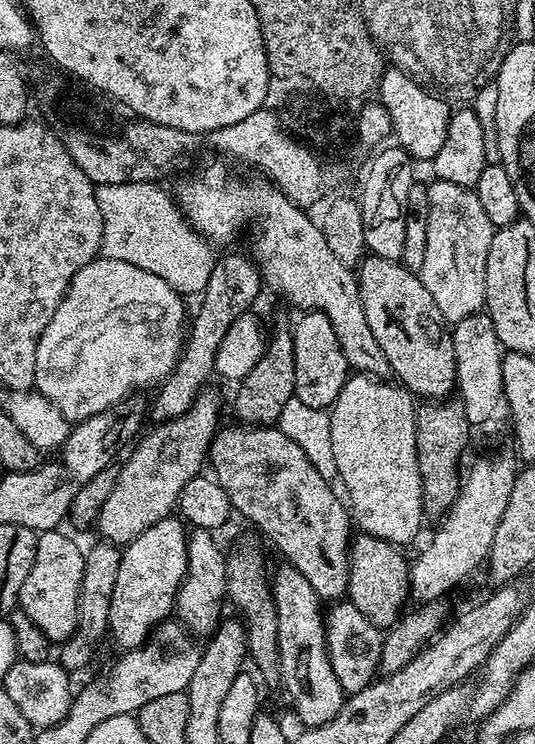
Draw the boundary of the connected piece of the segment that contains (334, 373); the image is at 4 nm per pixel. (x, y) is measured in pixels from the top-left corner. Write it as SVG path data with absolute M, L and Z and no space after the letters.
M304 310L297 316L300 317L296 324L291 325L295 398L303 405L331 409L350 375L346 354L342 354L342 346L338 346L338 334L334 334L334 326L330 326L330 318L326 318L326 314Z

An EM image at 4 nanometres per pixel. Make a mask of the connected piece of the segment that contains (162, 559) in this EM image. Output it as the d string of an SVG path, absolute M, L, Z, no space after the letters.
M175 515L162 518L162 522L154 522L150 530L142 530L138 538L123 545L108 619L110 636L121 644L121 649L142 646L152 631L173 615L187 565L188 532L183 519Z

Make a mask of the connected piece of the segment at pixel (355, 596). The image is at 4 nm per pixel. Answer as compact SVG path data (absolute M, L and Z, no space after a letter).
M363 534L357 535L350 545L347 599L381 630L396 624L403 604L410 600L410 564L400 552L403 551L397 545Z

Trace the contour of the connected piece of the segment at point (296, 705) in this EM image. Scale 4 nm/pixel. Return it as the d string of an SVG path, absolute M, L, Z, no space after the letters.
M291 566L275 569L271 577L272 597L278 614L278 646L280 647L280 675L283 687L288 687L292 708L304 728L316 728L333 720L344 705L346 693L335 677L328 657L325 632L325 609L320 595Z

